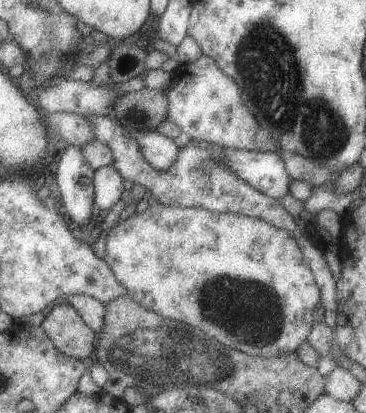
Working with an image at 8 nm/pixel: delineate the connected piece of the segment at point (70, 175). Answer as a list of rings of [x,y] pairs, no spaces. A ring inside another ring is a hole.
[[[69,144],[56,168],[56,183],[69,221],[79,228],[87,227],[96,204],[96,169],[89,163],[81,146]]]

